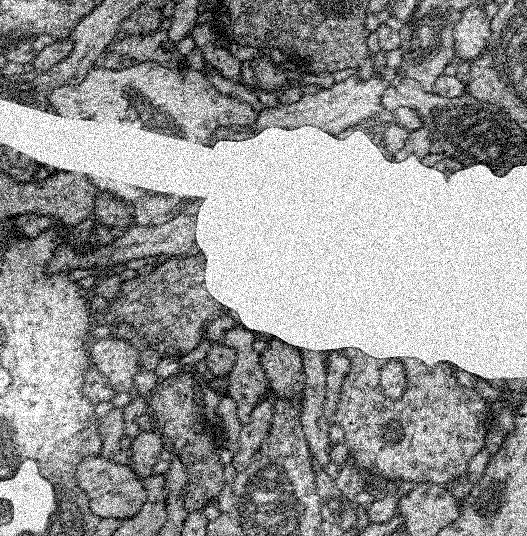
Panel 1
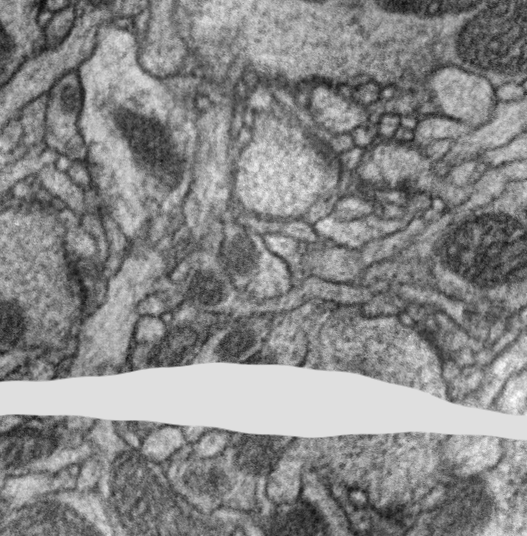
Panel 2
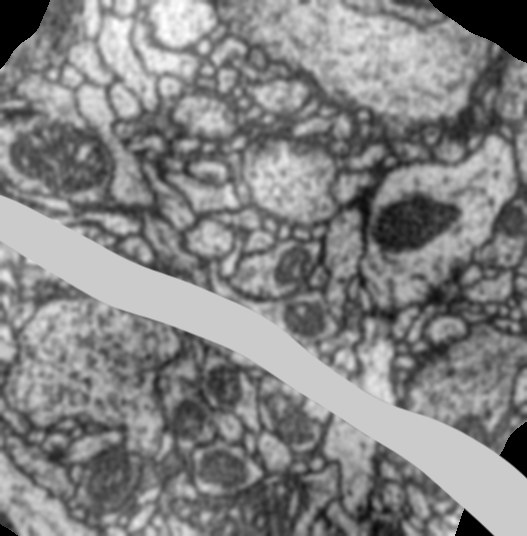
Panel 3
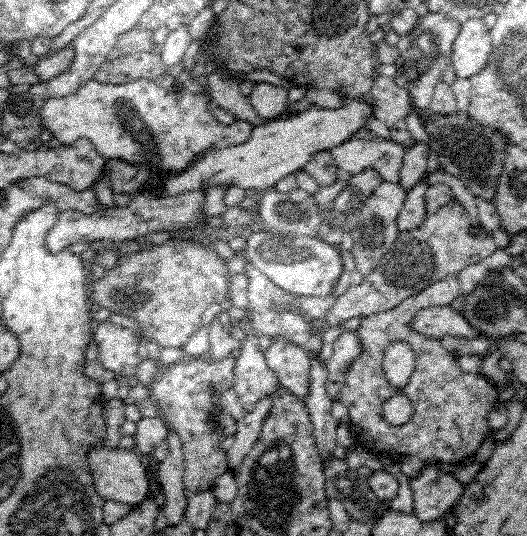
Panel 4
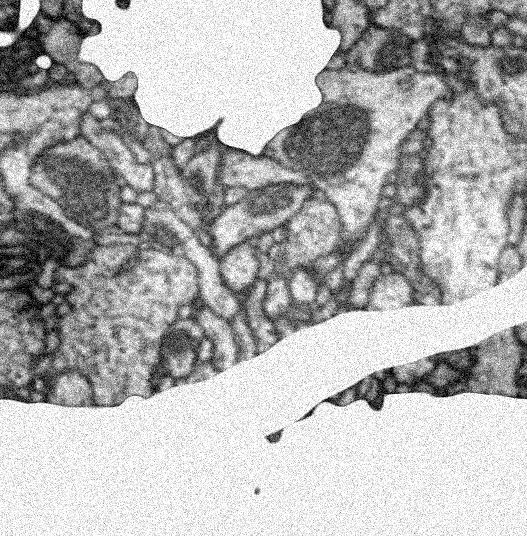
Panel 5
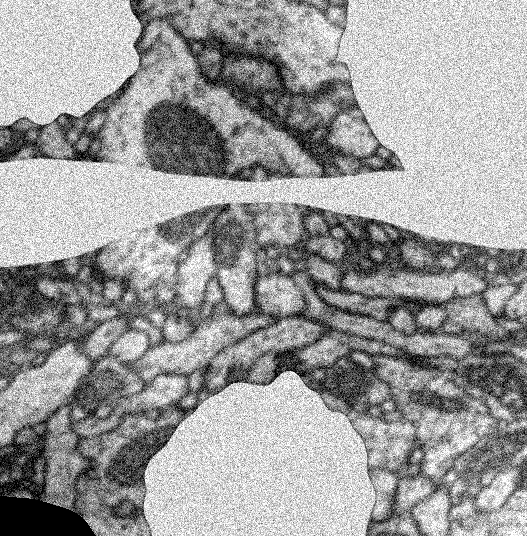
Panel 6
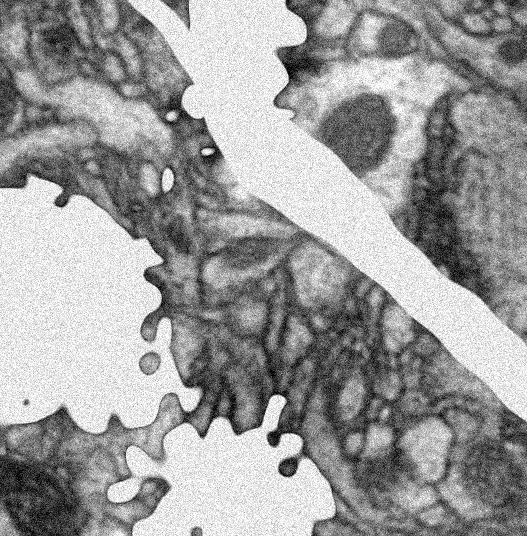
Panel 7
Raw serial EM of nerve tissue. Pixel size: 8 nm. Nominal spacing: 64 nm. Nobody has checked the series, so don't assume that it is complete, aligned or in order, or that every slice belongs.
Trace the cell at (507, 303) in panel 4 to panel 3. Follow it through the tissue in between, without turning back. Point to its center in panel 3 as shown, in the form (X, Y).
(109, 480)

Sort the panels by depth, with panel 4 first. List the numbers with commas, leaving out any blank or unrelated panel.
4, 1, 2, 3, 7, 5, 6

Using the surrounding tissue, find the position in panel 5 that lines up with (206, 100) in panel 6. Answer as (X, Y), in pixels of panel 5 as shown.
(377, 147)

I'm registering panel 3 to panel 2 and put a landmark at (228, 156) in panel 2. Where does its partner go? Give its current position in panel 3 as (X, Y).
(346, 191)

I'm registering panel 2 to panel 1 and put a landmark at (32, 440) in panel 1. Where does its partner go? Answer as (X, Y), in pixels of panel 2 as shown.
(412, 26)

